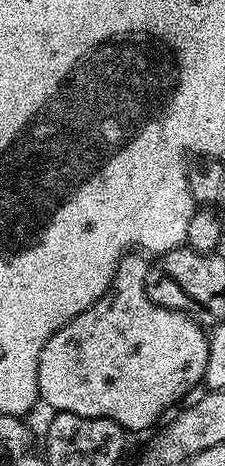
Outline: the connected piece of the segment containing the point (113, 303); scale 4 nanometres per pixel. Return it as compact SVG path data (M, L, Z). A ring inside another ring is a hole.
M126 254L115 270L113 281L109 289L105 291L90 308L83 310L83 314L79 314L71 322L67 322L67 326L63 326L59 329L47 342L47 346L43 346L43 350L39 354L37 390L40 399L44 401L44 403L46 400L46 402L50 404L50 409L58 412L79 414L80 416L90 416L91 418L111 418L115 422L119 422L121 428L133 433L139 431L140 428L151 427L152 424L176 402L177 398L188 390L188 388L193 388L196 384L200 385L202 381L204 381L205 371L207 370L207 356L209 354L209 338L206 329L201 329L202 325L185 312L176 312L175 310L164 308L155 302L151 302L151 298L145 289L147 286L149 266L150 261L146 259L144 255Z

